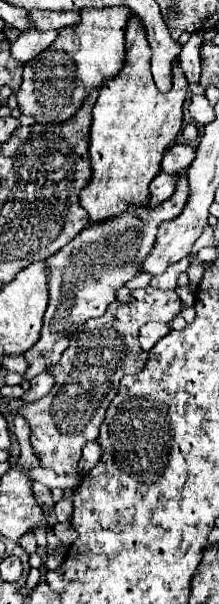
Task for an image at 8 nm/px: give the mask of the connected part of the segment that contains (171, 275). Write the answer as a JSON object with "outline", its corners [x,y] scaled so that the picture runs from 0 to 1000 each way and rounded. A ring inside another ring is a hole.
{"outline":[[[845,427],[845,430],[808,434],[808,437],[790,437],[790,440],[781,440],[772,447],[753,447],[735,457],[708,457],[708,460],[689,464],[689,474],[735,477],[735,480],[781,480],[781,477],[799,477],[817,454],[836,454],[863,437],[872,437],[863,427]]]}

